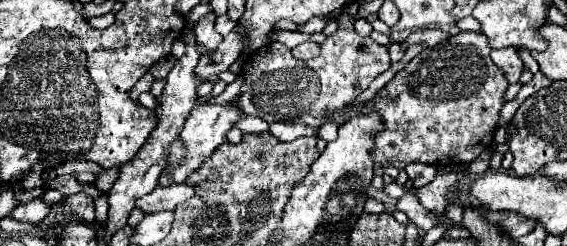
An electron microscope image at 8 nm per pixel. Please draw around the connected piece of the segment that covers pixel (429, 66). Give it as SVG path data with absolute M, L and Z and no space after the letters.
M457 33L437 47L423 49L415 59L411 59L377 95L359 105L347 105L343 111L335 111L329 121L343 125L351 117L375 113L381 117L385 129L375 133L371 157L377 165L393 165L397 169L407 167L409 163L427 163L435 167L453 167L461 163L475 161L481 151L489 149L493 143L493 133L499 121L501 107L505 105L503 95L507 85L505 75L489 57L489 45L485 35L479 33Z

